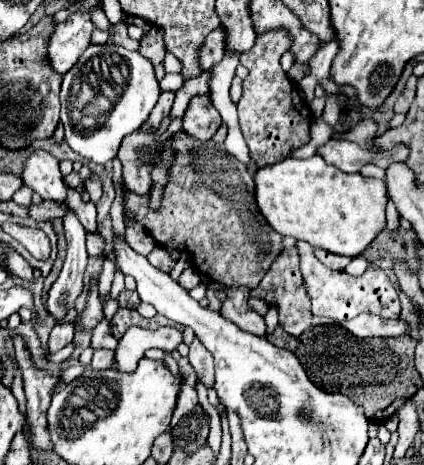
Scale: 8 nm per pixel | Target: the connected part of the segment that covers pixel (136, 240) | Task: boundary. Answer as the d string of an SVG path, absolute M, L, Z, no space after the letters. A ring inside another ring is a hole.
M133 220L127 224L125 240L127 240L127 244L129 244L135 252L139 252L139 254L143 254L143 256L147 256L147 254L155 248L155 240L153 240L139 224L135 224Z

